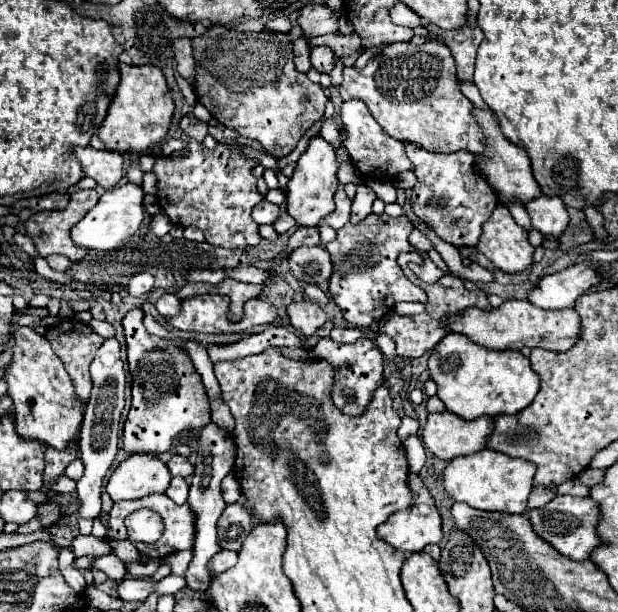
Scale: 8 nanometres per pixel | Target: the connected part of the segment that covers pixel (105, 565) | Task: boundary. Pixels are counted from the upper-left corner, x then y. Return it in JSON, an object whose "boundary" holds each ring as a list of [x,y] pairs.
{"boundary":[[[114,553],[104,555],[104,557],[96,557],[96,559],[92,561],[92,567],[90,567],[90,569],[100,569],[100,571],[104,571],[110,579],[116,579],[116,581],[124,579],[124,575],[127,573],[124,563],[122,563]]]}

